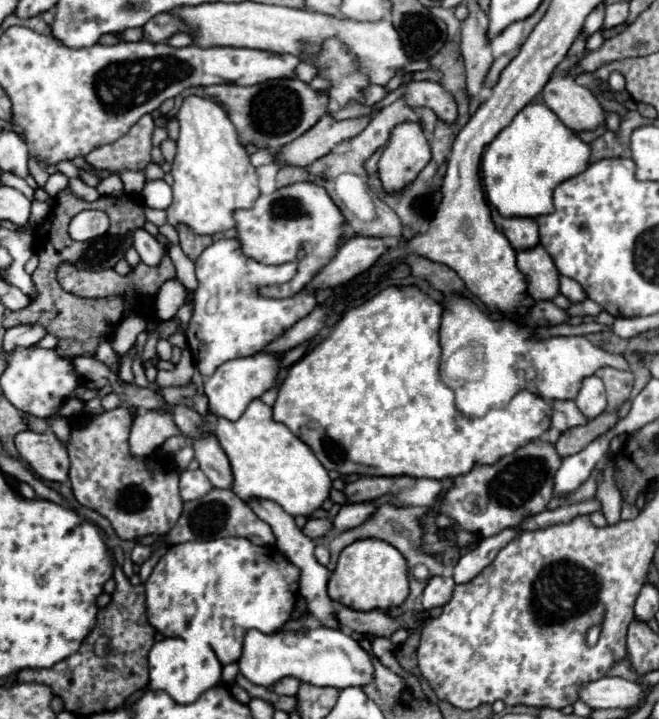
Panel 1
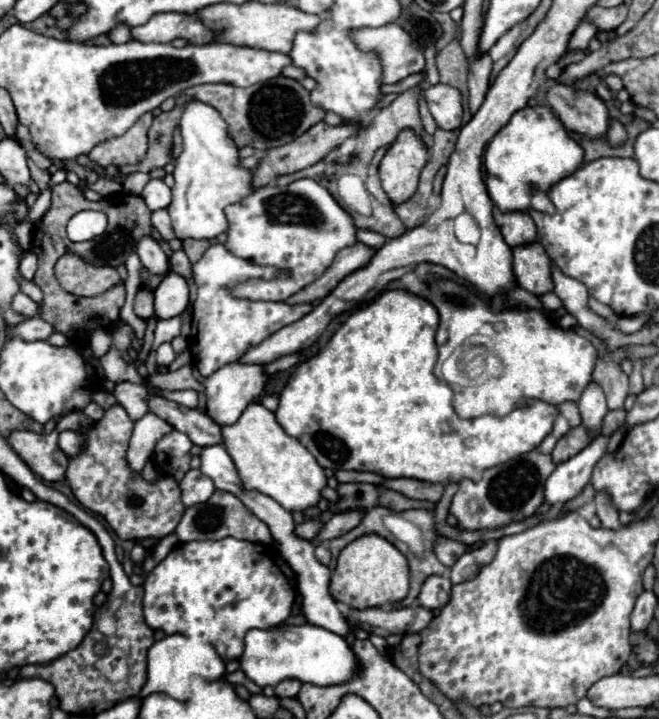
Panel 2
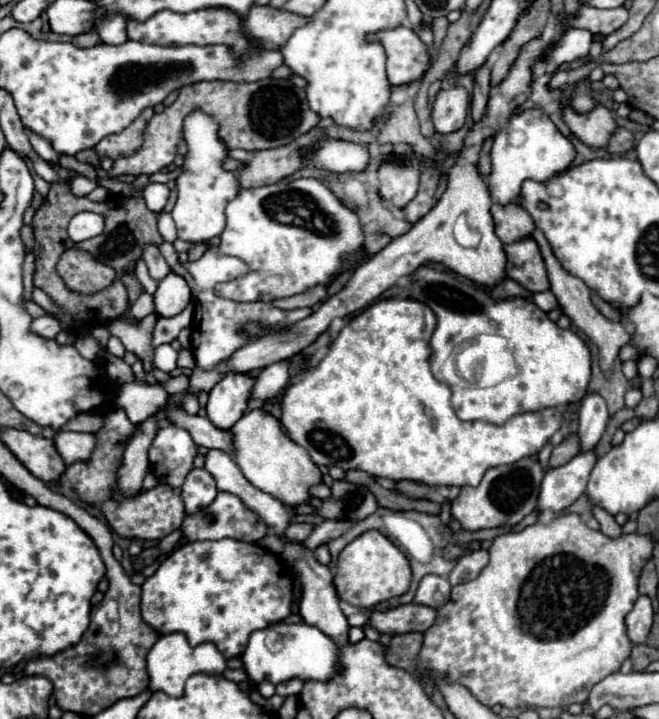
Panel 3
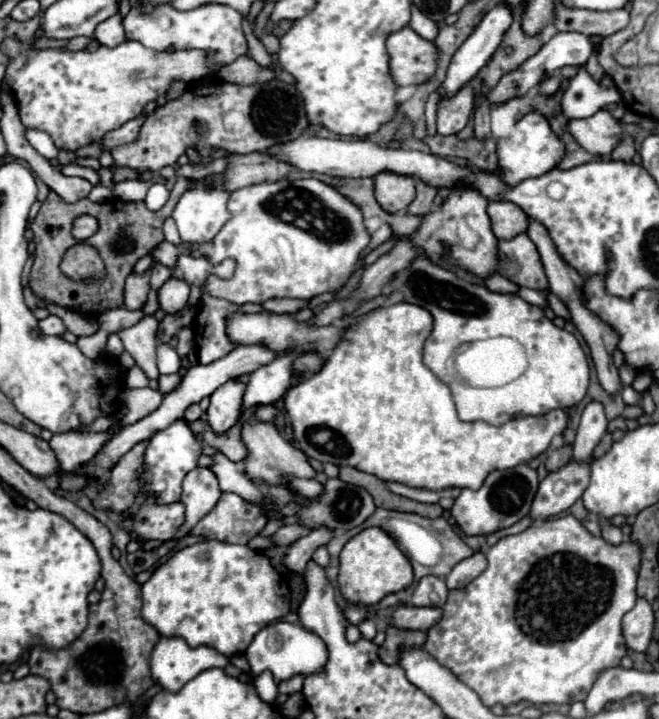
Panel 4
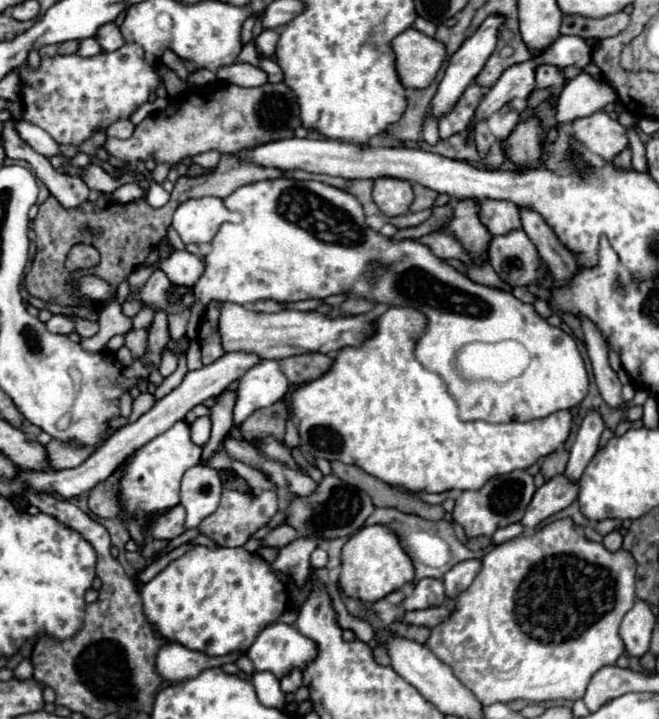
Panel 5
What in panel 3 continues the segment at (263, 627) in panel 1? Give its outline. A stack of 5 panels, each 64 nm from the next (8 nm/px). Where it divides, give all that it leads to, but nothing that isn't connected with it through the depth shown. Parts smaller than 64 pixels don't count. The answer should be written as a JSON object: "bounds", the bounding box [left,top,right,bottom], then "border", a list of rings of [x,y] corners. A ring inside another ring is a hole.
{"bounds":[142,540,292,658],"border":[[[202,540],[188,542],[172,552],[158,570],[142,584],[142,618],[160,634],[186,634],[192,646],[212,642],[224,654],[224,658],[240,656],[254,630],[282,622],[290,614],[292,606],[292,582],[282,574],[280,562],[272,552],[258,544],[246,544],[238,540]]]}

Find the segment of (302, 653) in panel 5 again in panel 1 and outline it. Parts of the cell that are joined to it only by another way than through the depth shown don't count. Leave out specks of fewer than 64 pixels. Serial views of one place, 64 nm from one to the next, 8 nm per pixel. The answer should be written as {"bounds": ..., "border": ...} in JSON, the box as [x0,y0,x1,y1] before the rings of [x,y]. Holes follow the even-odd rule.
{"bounds":[238,628,372,688],"border":[[[310,628],[298,632],[272,632],[262,634],[258,630],[250,630],[244,638],[244,652],[238,660],[240,674],[258,686],[274,686],[278,680],[286,676],[294,676],[302,682],[314,686],[336,686],[336,688],[350,688],[350,686],[364,686],[372,680],[372,662],[368,654],[360,648],[360,644],[346,636],[342,630],[332,628]]]}

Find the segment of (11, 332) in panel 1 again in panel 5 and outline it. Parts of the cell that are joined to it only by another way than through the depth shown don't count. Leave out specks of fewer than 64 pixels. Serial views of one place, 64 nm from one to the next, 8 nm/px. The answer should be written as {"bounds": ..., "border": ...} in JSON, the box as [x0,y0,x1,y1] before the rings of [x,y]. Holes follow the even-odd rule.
{"bounds":[46,314,76,334],"border":[[[54,314],[54,316],[46,322],[46,328],[48,328],[50,332],[56,332],[56,334],[70,334],[70,332],[74,332],[76,324],[74,324],[68,316],[64,316],[64,314]]]}

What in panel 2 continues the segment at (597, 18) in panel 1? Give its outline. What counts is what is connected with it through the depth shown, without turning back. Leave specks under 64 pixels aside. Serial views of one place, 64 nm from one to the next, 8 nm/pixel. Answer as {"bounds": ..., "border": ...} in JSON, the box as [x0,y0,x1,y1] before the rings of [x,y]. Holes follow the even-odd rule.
{"bounds":[566,22,596,52],"border":[[[582,22],[582,24],[574,30],[574,34],[570,36],[566,52],[576,52],[576,50],[588,52],[588,44],[590,44],[590,40],[594,38],[594,34],[596,34],[596,28],[594,28],[592,24],[588,24],[588,22]]]}

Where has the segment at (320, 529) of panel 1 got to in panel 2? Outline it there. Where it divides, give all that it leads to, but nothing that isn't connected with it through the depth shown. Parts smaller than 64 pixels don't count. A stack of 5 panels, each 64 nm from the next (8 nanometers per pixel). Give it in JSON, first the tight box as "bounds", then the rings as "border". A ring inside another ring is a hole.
{"bounds":[294,520,322,540],"border":[[[304,520],[302,524],[296,524],[294,534],[302,540],[312,540],[320,528],[322,528],[322,524],[318,520]]]}

